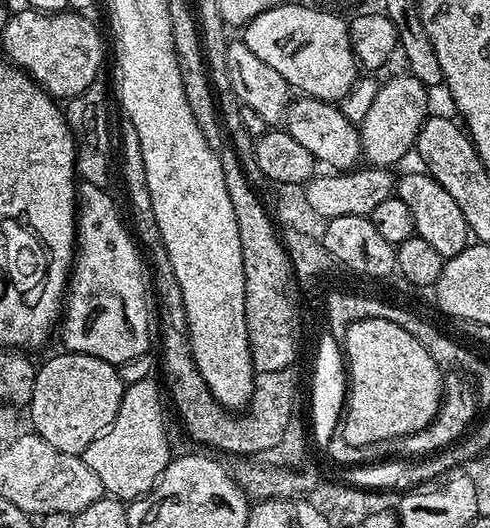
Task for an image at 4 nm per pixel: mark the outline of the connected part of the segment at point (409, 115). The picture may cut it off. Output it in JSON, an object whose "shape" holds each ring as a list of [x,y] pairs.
{"shape":[[[394,75],[379,86],[368,113],[360,123],[362,136],[362,159],[375,167],[393,168],[406,154],[415,150],[418,131],[428,117],[426,111],[428,89],[415,75]]]}

